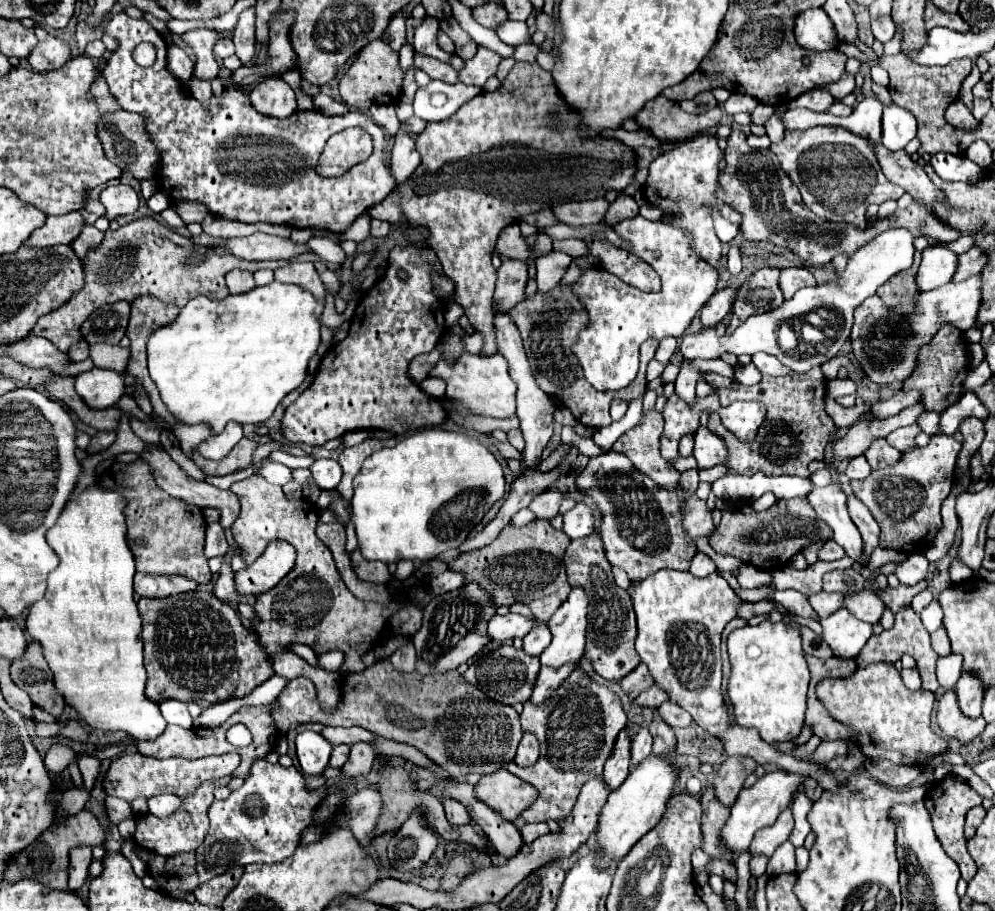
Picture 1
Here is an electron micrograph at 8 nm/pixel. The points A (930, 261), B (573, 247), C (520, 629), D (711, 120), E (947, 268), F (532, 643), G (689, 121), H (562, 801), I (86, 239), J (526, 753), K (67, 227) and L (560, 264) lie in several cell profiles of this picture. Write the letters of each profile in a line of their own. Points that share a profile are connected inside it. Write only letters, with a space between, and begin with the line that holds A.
A E
B
C
D G
F
H
I
J
K
L

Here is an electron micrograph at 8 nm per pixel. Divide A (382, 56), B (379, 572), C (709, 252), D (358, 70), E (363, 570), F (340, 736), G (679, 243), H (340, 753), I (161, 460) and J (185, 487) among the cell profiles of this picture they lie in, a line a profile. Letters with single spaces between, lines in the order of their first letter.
A D
B E
C
F
G
H
I J

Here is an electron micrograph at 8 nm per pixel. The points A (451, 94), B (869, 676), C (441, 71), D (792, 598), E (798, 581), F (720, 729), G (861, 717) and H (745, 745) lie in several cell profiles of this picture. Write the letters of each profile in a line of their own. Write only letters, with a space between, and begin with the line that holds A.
A
B G
C
D
E
F H

